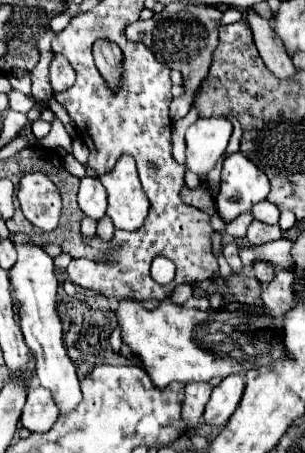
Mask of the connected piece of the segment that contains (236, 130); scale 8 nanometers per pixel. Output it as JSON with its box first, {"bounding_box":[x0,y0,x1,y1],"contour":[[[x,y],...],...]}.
{"bounding_box":[227,116,241,153],"contour":[[[229,116],[228,119],[233,125],[233,135],[231,135],[231,139],[229,139],[229,145],[227,145],[227,153],[235,153],[235,151],[239,151],[239,141],[241,141],[241,125],[232,116]]]}

